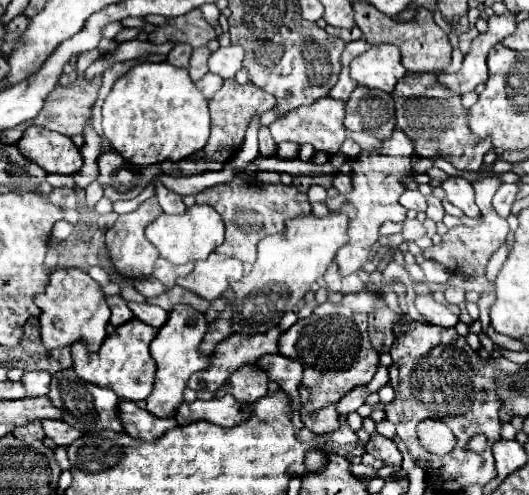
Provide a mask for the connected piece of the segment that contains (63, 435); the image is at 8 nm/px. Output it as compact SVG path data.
M43 420L43 430L45 430L47 438L51 438L59 446L69 446L73 440L77 440L81 436L79 430L71 428L63 420Z

